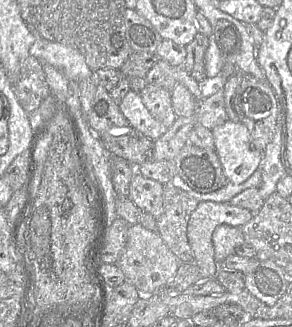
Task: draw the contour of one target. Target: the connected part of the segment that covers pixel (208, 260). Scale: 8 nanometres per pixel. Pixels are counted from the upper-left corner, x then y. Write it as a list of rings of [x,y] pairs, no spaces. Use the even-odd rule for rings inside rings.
[[[199,202],[192,212],[187,237],[195,263],[203,270],[206,278],[215,278],[220,264],[215,260],[213,232],[220,225],[242,227],[253,217],[250,210],[225,202]]]

